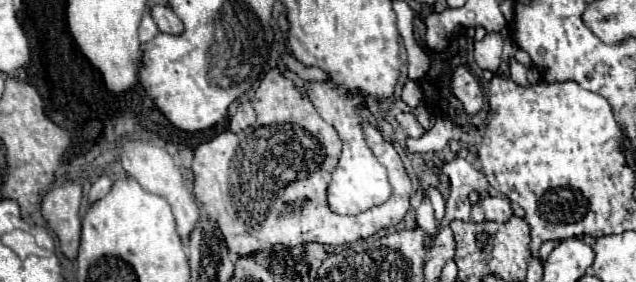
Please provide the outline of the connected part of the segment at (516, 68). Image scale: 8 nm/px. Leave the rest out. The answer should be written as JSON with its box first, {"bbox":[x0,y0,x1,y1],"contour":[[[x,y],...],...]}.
{"bbox":[510,58,528,86],"contour":[[[510,58],[510,76],[514,78],[514,82],[518,82],[518,84],[526,86],[526,84],[528,84],[526,72],[528,72],[528,68],[526,68],[526,66],[522,66],[520,62],[516,62],[516,58]]]}

